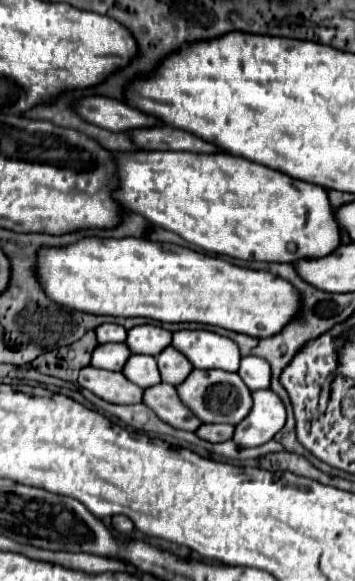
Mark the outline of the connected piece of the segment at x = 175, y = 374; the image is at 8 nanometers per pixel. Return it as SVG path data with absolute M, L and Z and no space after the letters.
M173 346L165 348L165 352L159 352L157 364L159 364L161 380L167 384L173 384L173 386L183 382L187 378L187 374L193 370L189 360L181 352L177 352Z

